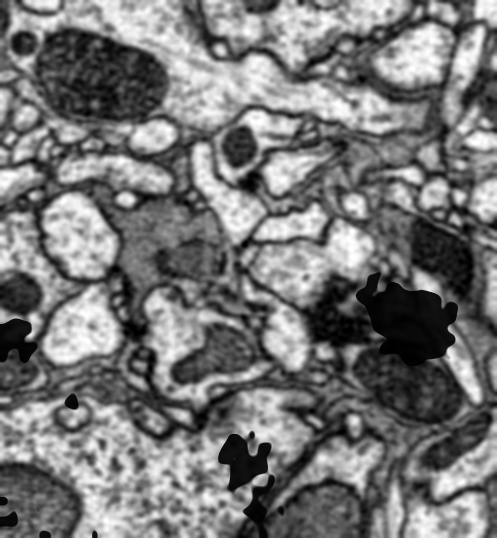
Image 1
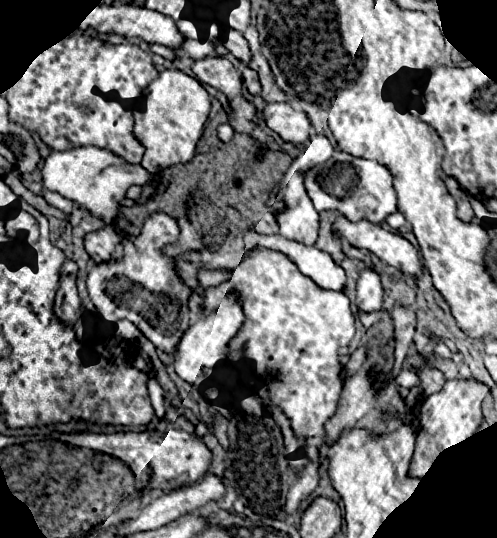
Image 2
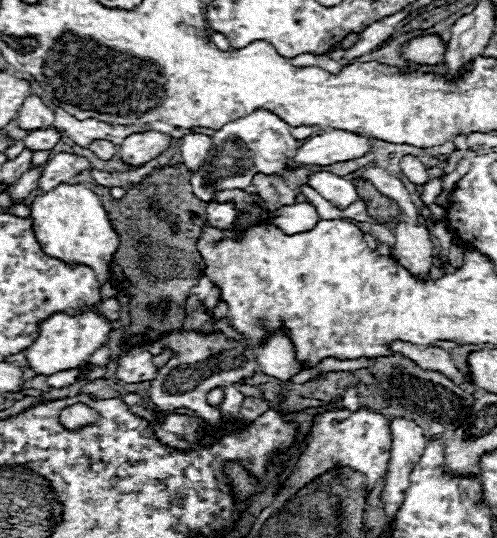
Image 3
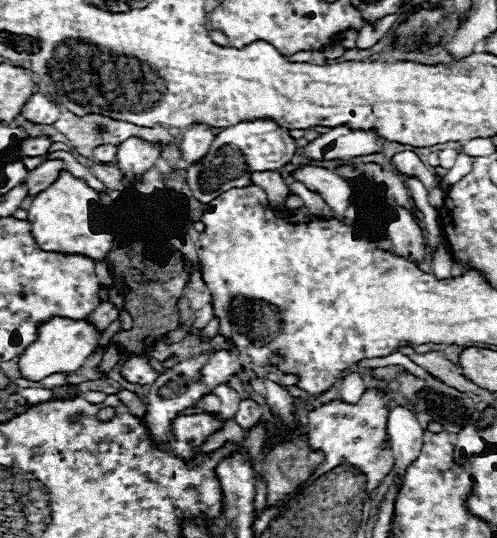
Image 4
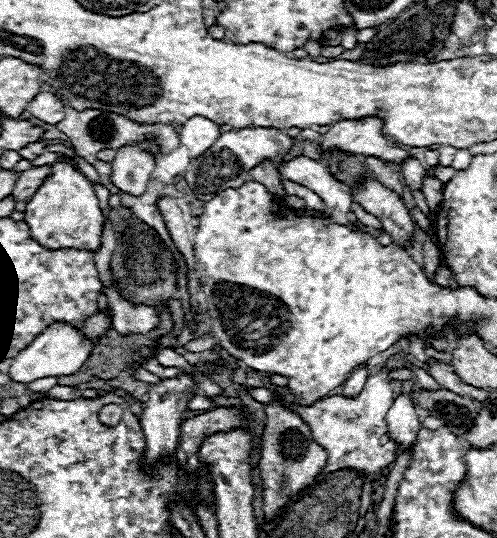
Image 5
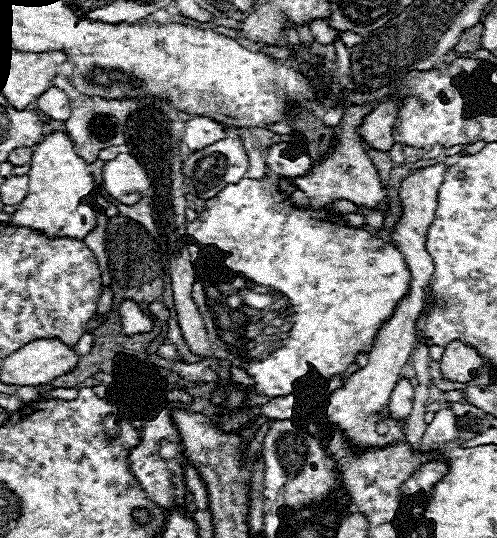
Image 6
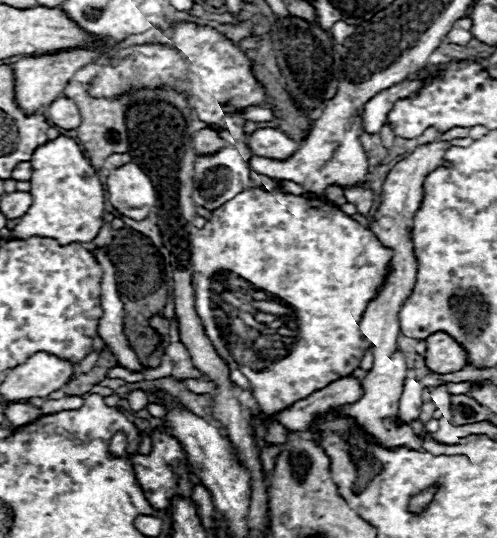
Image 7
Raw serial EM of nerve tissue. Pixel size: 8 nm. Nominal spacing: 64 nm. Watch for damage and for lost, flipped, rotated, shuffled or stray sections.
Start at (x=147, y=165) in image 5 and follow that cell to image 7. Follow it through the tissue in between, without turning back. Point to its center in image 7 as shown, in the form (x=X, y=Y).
(x=131, y=192)

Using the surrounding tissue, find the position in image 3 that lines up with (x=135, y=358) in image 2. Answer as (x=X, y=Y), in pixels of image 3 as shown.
(x=248, y=404)

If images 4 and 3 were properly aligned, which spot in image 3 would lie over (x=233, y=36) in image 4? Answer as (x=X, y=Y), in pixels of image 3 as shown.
(x=233, y=36)

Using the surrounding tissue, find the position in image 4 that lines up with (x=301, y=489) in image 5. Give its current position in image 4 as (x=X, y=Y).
(x=301, y=489)

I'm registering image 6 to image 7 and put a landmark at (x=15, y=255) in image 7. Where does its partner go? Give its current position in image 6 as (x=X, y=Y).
(x=7, y=245)

